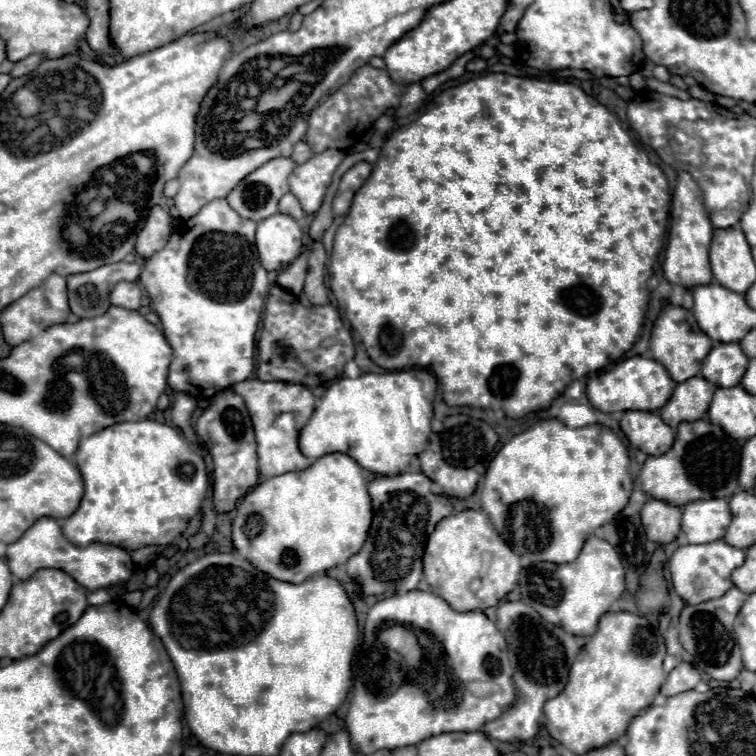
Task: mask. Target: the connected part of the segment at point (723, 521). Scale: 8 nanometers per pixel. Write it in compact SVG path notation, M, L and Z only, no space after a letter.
M716 498L692 501L684 507L682 531L688 543L712 543L722 539L732 521L729 499Z

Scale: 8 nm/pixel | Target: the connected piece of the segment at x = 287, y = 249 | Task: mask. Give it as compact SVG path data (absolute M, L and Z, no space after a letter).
M276 213L258 223L256 249L266 271L280 271L288 267L304 249L304 233L290 217Z

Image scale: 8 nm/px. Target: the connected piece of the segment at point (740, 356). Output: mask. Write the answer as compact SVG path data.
M718 343L702 363L702 377L718 387L736 387L744 377L748 357L738 343Z

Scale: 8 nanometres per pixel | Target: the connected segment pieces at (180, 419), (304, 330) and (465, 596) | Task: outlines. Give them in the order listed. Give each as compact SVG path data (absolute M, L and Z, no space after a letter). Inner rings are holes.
M174 393L174 403L172 403L172 421L182 429L186 437L194 437L194 429L190 425L192 411L196 409L196 399L188 393Z
M274 285L266 299L266 315L262 321L260 341L258 341L258 367L256 375L260 381L286 381L286 383L300 383L310 389L332 381L342 375L342 367L354 359L354 343L350 331L344 327L338 311L332 305L324 307L304 307L296 295L288 293L286 289Z
M462 511L458 515L446 517L436 525L436 531L430 535L426 551L424 551L424 579L430 585L430 589L440 595L454 611L474 611L474 609L486 609L496 605L500 599L504 599L518 583L518 575L522 571L520 557L494 533L494 529L488 523L488 517L482 511ZM492 571L494 581L506 581L482 587L478 593L470 589L470 583L474 579L484 579Z

